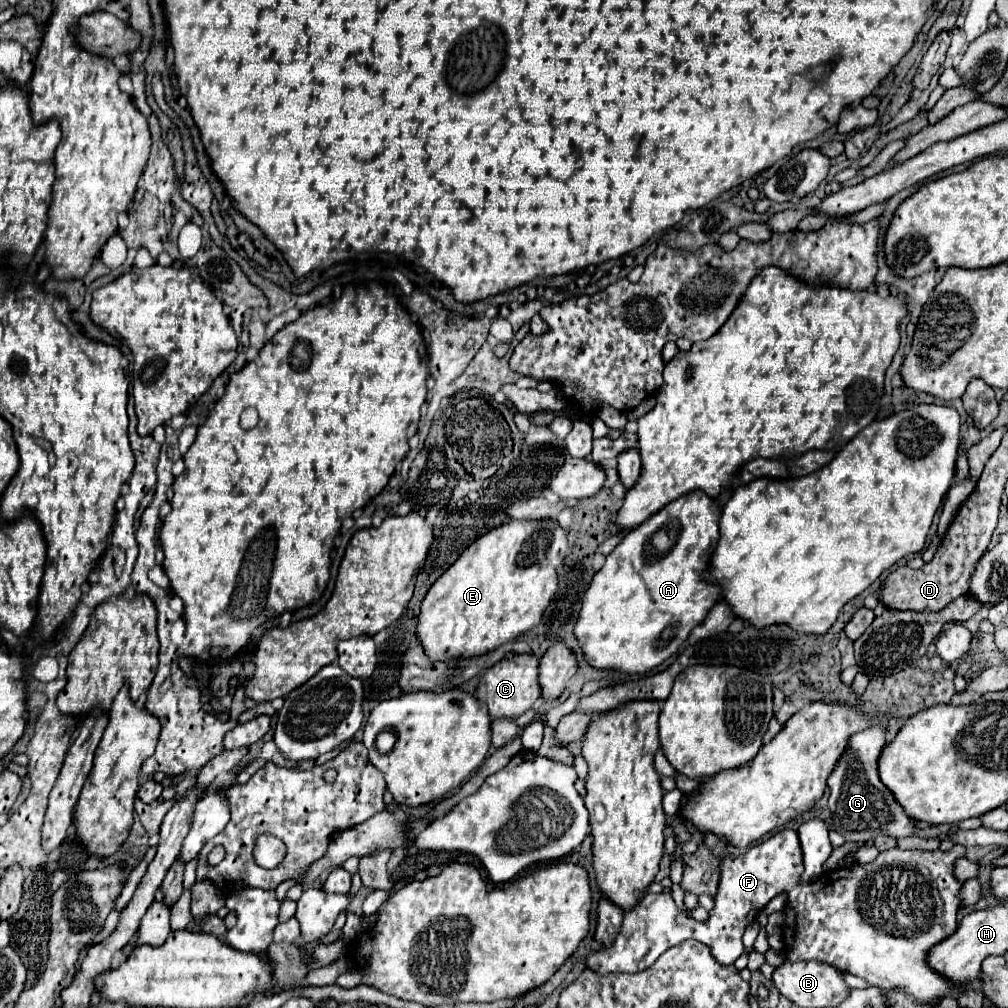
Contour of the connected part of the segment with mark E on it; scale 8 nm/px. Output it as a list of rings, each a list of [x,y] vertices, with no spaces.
[[[512,519],[478,537],[454,561],[454,565],[436,579],[422,601],[416,633],[424,645],[426,655],[434,661],[448,657],[482,655],[536,627],[542,621],[542,615],[550,605],[554,591],[558,589],[558,567],[564,563],[570,547],[572,545],[568,541],[568,531],[554,519]]]

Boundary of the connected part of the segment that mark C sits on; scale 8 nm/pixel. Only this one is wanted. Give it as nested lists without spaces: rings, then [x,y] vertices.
[[[520,653],[514,659],[502,659],[496,665],[492,665],[478,683],[476,697],[488,705],[490,717],[500,719],[500,717],[520,717],[524,711],[532,709],[534,703],[540,699],[542,687],[538,687],[538,657],[532,653]]]

